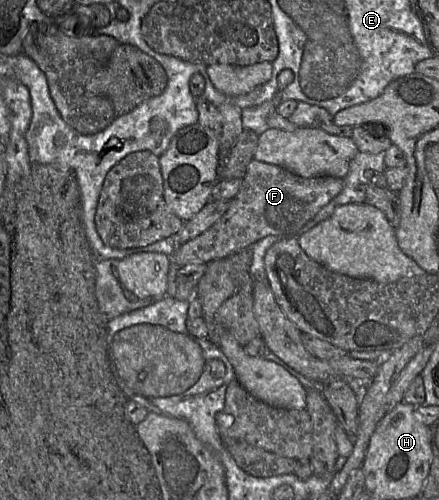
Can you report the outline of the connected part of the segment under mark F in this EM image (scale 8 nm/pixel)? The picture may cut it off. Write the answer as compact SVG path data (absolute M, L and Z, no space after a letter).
M253 159L228 211L209 229L176 249L172 263L178 267L208 264L234 254L267 236L297 239L297 232L343 189L344 181L334 177L302 178L283 167Z

